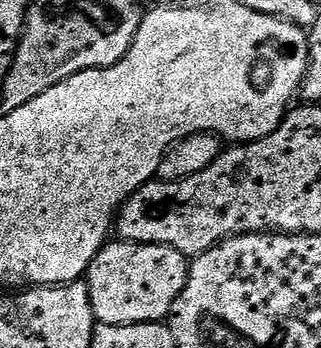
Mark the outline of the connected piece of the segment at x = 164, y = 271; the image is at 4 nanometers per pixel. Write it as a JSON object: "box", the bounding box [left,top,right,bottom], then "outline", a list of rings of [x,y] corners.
{"box":[86,240,189,326],"outline":[[[123,240],[105,244],[88,265],[86,281],[92,315],[101,326],[164,322],[188,282],[189,259],[169,246],[145,246]]]}

